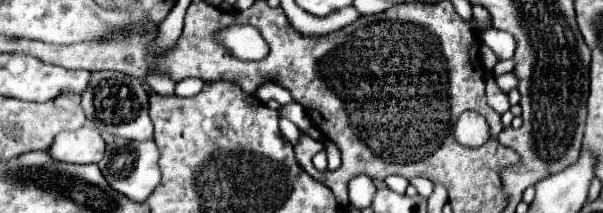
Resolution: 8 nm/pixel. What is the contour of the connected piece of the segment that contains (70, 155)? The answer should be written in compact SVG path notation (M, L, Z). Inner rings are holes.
M82 126L80 130L58 134L46 152L56 162L94 164L100 162L104 150L106 142L102 140L100 132L92 126Z

